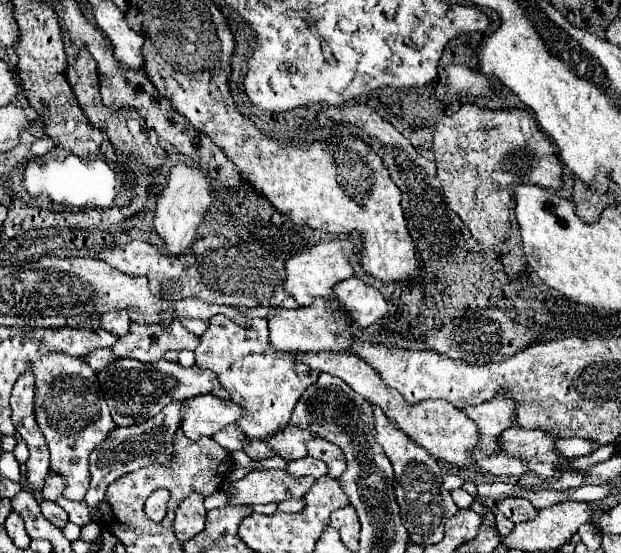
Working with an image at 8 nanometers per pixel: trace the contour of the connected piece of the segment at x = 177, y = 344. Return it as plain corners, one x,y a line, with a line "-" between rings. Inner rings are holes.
172,321
168,329
158,325
130,325
130,333
120,337
112,345
116,357
130,357
142,363
152,363
162,357
168,349
196,349
200,339
186,331
180,321

